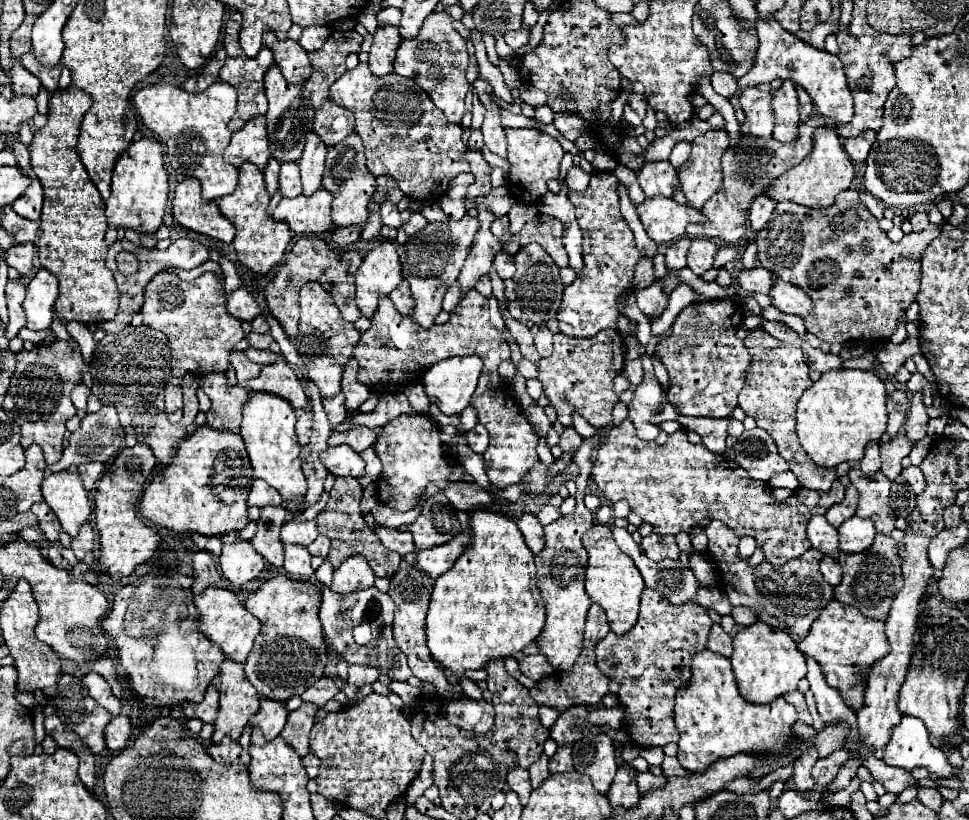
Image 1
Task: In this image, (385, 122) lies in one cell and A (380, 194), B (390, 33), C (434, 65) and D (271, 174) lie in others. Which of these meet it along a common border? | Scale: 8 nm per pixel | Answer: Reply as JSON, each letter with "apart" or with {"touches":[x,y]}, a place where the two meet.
{"A":{"touches":[394,179]},"B":{"touches":[377,75]},"C":{"touches":[428,95]},"D":"apart"}

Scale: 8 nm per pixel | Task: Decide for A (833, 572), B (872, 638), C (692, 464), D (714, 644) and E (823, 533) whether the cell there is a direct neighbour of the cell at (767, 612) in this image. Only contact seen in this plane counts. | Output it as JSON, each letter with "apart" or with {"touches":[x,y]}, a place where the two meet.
{"A":{"touches":[821,573]},"B":{"touches":[815,620]},"C":{"touches":[727,526]},"D":"apart","E":{"touches":[817,549]}}

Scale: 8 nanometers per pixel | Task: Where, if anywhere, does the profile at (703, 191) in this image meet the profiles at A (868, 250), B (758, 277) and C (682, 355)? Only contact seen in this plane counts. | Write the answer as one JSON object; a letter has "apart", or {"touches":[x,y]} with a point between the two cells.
{"A":"apart","B":"apart","C":"apart"}

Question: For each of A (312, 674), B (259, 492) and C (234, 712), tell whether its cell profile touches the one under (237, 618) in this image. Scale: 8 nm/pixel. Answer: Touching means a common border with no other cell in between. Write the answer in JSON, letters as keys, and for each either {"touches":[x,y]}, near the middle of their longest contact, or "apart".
{"A":{"touches":[259,631]},"B":"apart","C":{"touches":[234,660]}}

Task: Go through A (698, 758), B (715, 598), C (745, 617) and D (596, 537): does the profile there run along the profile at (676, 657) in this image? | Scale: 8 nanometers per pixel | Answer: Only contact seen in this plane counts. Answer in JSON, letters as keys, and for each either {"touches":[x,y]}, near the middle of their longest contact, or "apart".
{"A":{"touches":[673,709]},"B":{"touches":[700,604]},"C":"apart","D":{"touches":[637,617]}}

